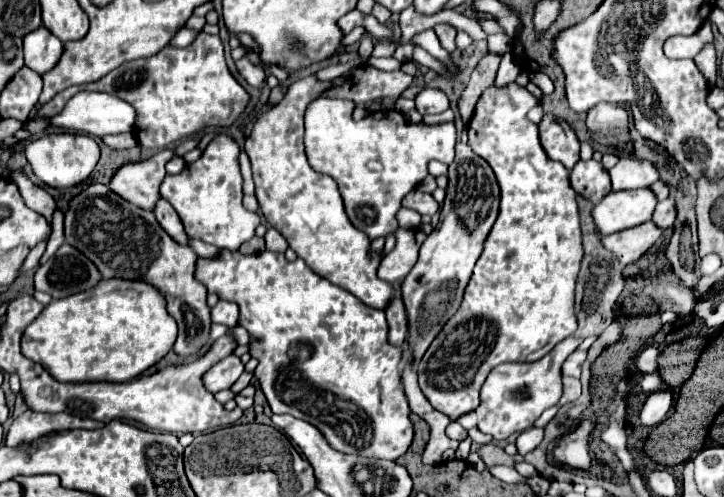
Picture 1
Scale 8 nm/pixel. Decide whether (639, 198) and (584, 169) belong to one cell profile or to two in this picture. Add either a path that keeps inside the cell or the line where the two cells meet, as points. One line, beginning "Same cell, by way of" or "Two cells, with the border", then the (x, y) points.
Two cells, with the border (593, 205), (599, 203), (609, 192), (611, 192)

